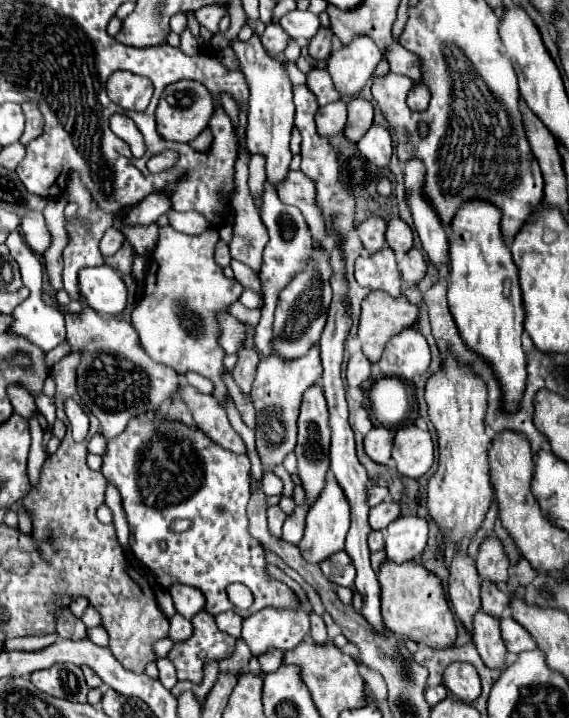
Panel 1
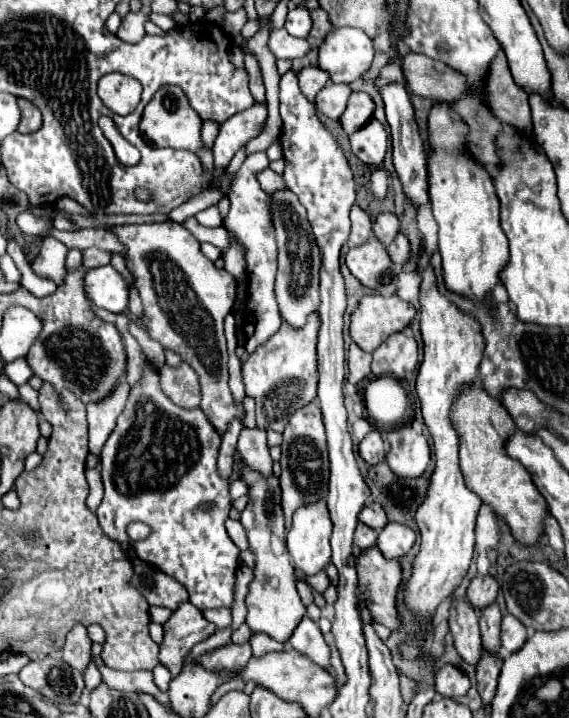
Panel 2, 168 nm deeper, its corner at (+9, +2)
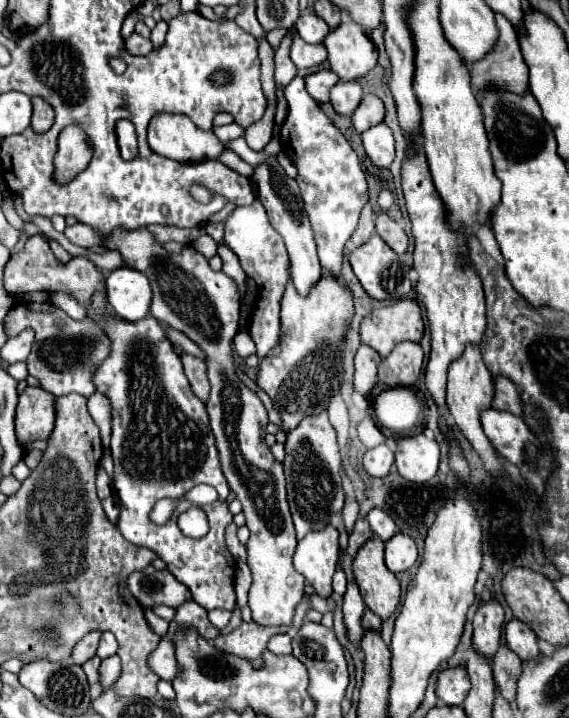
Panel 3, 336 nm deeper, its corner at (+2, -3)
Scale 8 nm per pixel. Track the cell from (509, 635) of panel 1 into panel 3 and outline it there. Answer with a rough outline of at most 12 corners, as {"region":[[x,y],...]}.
{"region":[[523,621],[505,625],[505,643],[523,661],[539,657],[537,635]]}

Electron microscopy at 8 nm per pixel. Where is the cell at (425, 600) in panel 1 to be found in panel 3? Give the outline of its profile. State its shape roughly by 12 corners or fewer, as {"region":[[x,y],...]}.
{"region":[[367,539],[353,559],[363,601],[383,621],[399,605],[399,581],[383,541]]}

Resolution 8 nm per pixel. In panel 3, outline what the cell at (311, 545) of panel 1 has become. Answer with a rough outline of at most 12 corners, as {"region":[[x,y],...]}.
{"region":[[327,525],[297,543],[293,563],[323,599],[331,597],[339,533]]}

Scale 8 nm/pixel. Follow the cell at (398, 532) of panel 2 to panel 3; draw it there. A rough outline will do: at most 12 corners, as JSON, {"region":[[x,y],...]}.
{"region":[[397,533],[385,543],[385,565],[391,573],[417,563],[417,545]]}

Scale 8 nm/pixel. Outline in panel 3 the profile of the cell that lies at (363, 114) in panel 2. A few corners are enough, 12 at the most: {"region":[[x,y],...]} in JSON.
{"region":[[365,95],[353,113],[357,131],[383,121],[383,103]]}

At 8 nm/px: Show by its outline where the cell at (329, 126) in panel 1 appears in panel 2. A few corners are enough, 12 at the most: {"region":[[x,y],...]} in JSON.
{"region":[[328,82],[316,96],[316,110],[338,120],[346,110],[348,84]]}

